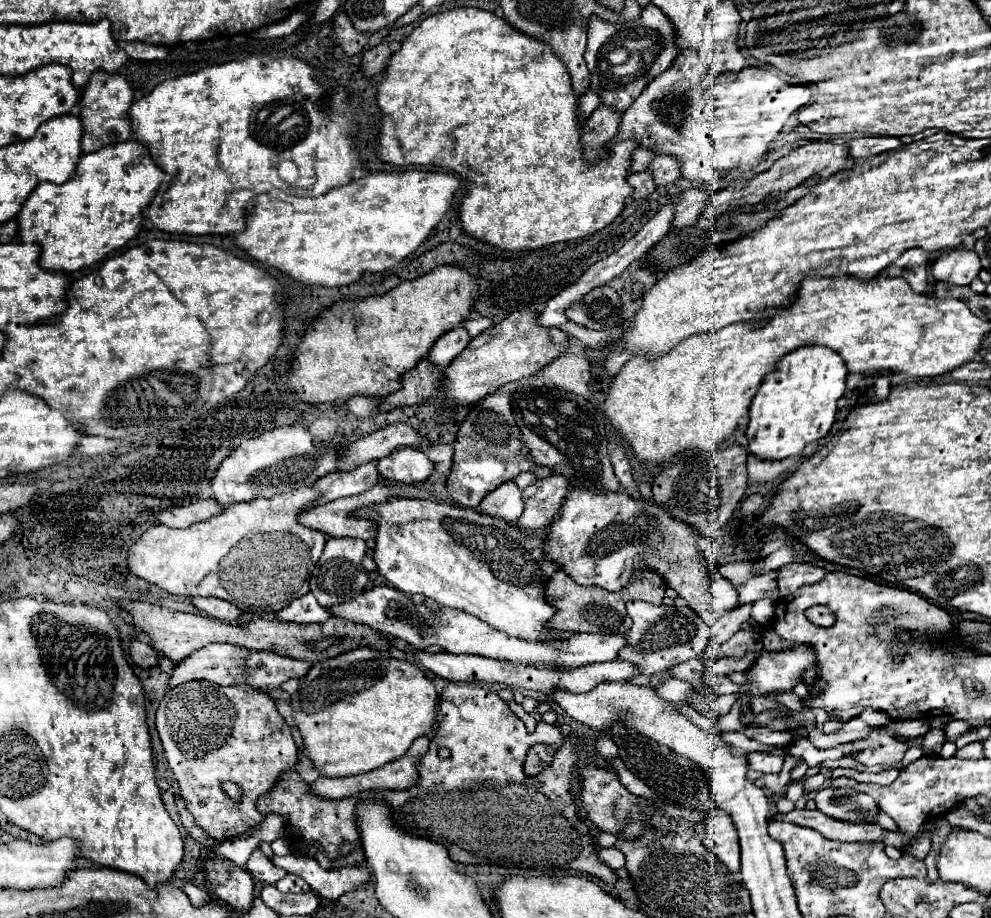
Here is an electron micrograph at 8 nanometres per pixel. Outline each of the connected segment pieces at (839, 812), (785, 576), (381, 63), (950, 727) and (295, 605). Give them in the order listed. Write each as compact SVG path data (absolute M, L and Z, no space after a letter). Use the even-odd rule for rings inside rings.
M824 787L816 791L814 801L818 801L818 809L838 821L852 821L852 823L876 823L876 815L880 809L876 801L866 795L858 793L850 787Z
M786 563L776 573L776 583L780 597L794 593L802 585L818 583L824 577L824 569L808 565L808 563Z
M386 43L364 51L364 59L362 59L362 71L364 71L364 75L366 77L380 75L386 69L386 61L388 61L390 55L392 55L392 49Z
M953 720L945 724L942 729L948 740L955 741L962 733L970 730L970 724L962 720Z
M306 593L300 599L294 599L284 611L278 611L276 617L286 623L324 623L330 615L328 609L320 607L312 593Z

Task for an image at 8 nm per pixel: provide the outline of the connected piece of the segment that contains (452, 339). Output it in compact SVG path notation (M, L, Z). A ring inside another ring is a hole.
M454 327L450 331L444 333L444 337L440 337L432 349L428 351L428 355L424 359L428 359L430 363L436 363L438 367L446 367L450 365L450 361L454 357L460 355L460 351L466 349L466 345L470 343L470 335L464 327Z

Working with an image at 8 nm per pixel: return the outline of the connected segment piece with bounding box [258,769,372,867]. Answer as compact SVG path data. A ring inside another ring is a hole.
M290 769L290 771L282 773L282 777L276 781L274 789L270 789L264 797L258 799L258 811L264 817L266 815L280 815L288 827L294 827L294 829L298 827L304 843L306 845L318 845L322 851L326 851L328 859L334 865L338 865L338 867L344 867L344 865L362 865L364 863L364 851L362 849L358 849L356 853L352 853L346 859L340 859L338 857L338 847L344 841L354 841L356 845L360 843L360 833L358 833L358 827L356 827L354 809L356 809L358 801L364 801L368 797L372 797L372 791L370 793L352 795L348 799L338 799L338 801L324 799L324 797L312 793L310 785L298 775L296 769Z

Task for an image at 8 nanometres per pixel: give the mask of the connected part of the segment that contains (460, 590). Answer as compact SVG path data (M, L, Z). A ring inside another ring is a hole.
M388 499L388 503L376 503L376 507L362 507L360 511L352 511L352 515L358 519L372 519L376 523L378 531L374 537L374 561L380 575L384 575L396 589L410 595L420 593L434 599L438 605L476 615L498 631L520 639L560 639L556 631L546 627L556 609L544 599L544 583L558 571L558 565L544 557L542 539L528 537L518 527L502 519L482 515L480 511L454 507L448 503L440 505L424 499Z

